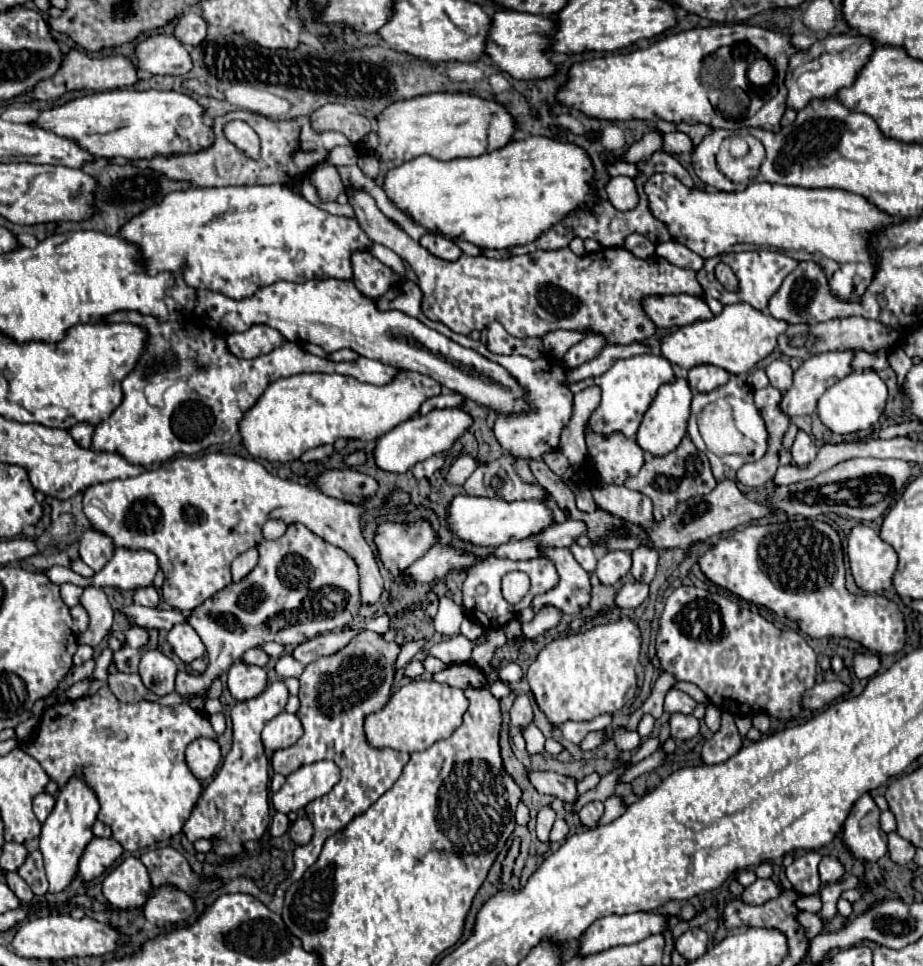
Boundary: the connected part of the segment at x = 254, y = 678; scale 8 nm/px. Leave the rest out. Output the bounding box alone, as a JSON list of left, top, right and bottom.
[228,661,268,701]

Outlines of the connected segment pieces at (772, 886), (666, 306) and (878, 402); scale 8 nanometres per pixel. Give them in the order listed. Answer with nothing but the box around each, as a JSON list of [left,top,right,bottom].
[[742,879,780,905],[644,295,714,327],[818,371,888,435]]

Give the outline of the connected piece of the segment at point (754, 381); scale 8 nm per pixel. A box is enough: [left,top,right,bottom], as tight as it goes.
[746,369,770,389]

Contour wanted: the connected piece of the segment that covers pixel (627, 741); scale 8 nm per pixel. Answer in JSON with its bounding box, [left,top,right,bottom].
[614,729,640,751]

